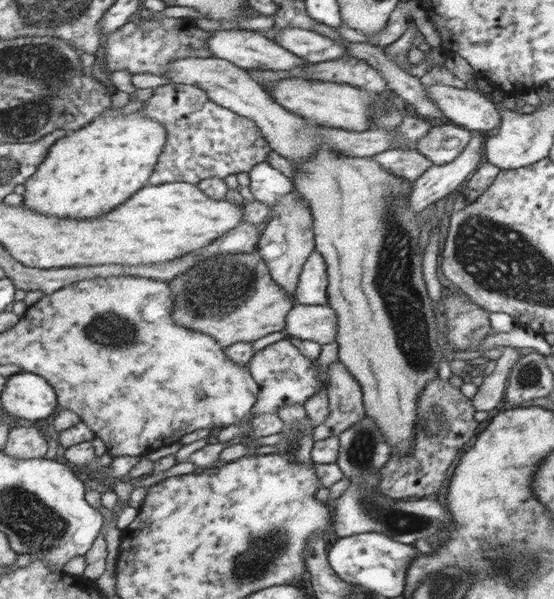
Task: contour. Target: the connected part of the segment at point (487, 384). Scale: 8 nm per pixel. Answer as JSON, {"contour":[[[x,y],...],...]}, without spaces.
{"contour":[[[510,346],[503,348],[501,355],[496,359],[496,366],[493,371],[483,379],[483,382],[479,385],[477,392],[471,399],[475,411],[491,411],[503,400],[507,377],[518,358],[517,348]]]}

